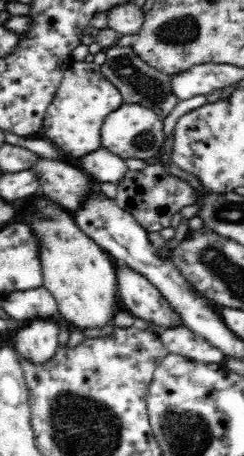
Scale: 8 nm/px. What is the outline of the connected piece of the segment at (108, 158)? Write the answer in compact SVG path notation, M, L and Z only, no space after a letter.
M99 149L81 158L80 169L83 169L97 183L119 183L129 171L125 160L113 154L109 149Z

